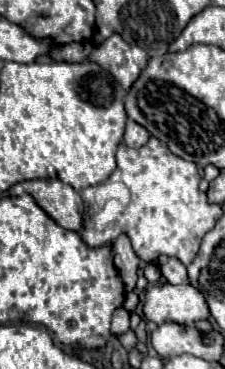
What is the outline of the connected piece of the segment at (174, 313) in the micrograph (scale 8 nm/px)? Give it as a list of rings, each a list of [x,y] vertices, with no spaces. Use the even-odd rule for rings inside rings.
[[[167,281],[147,289],[143,315],[157,325],[165,321],[189,325],[201,319],[209,319],[207,303],[201,291],[195,291],[195,287],[191,287],[189,283],[169,285]]]

